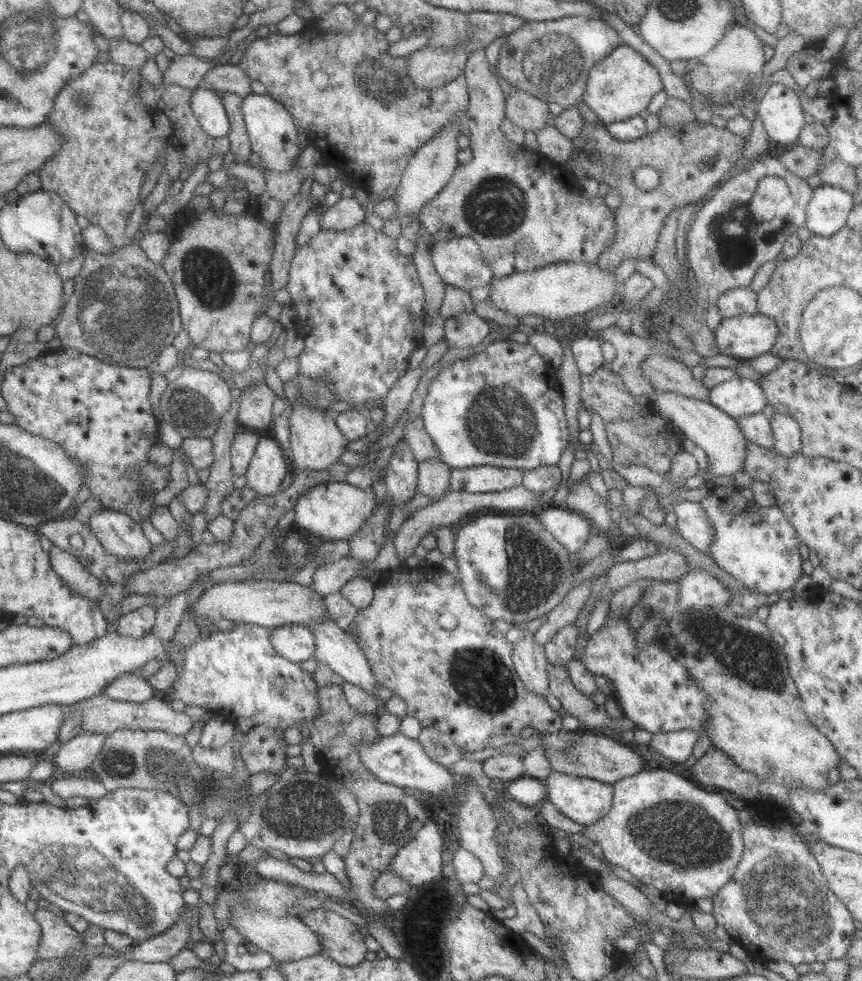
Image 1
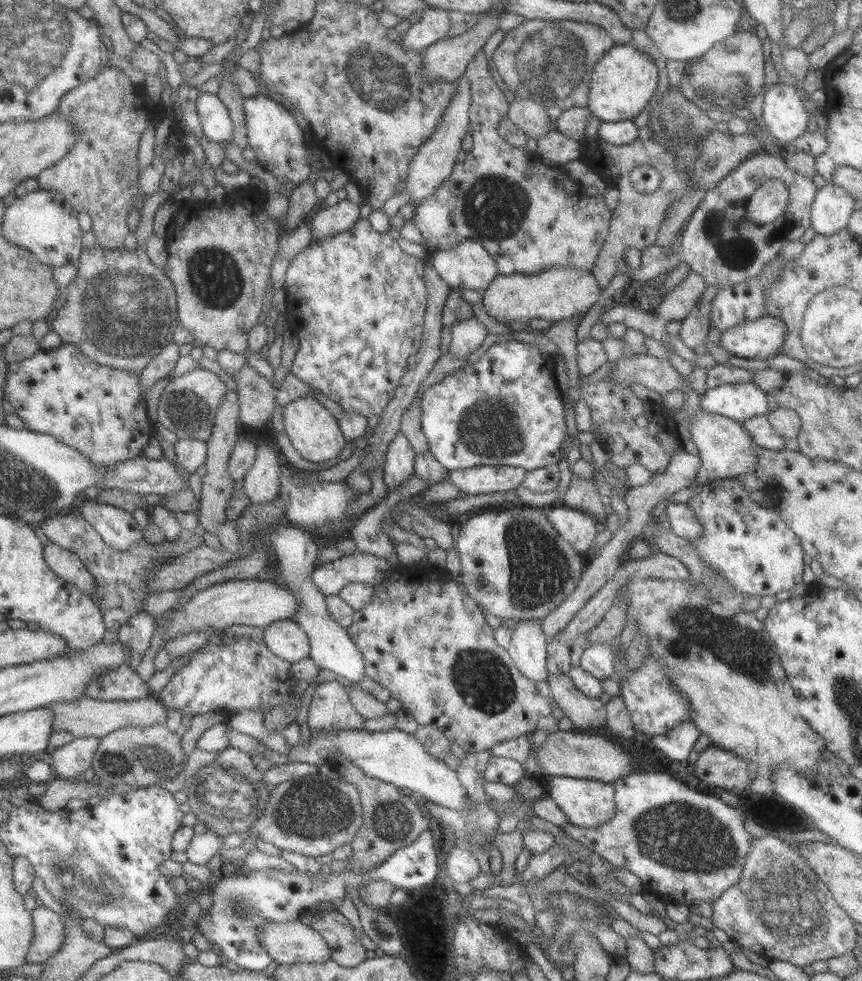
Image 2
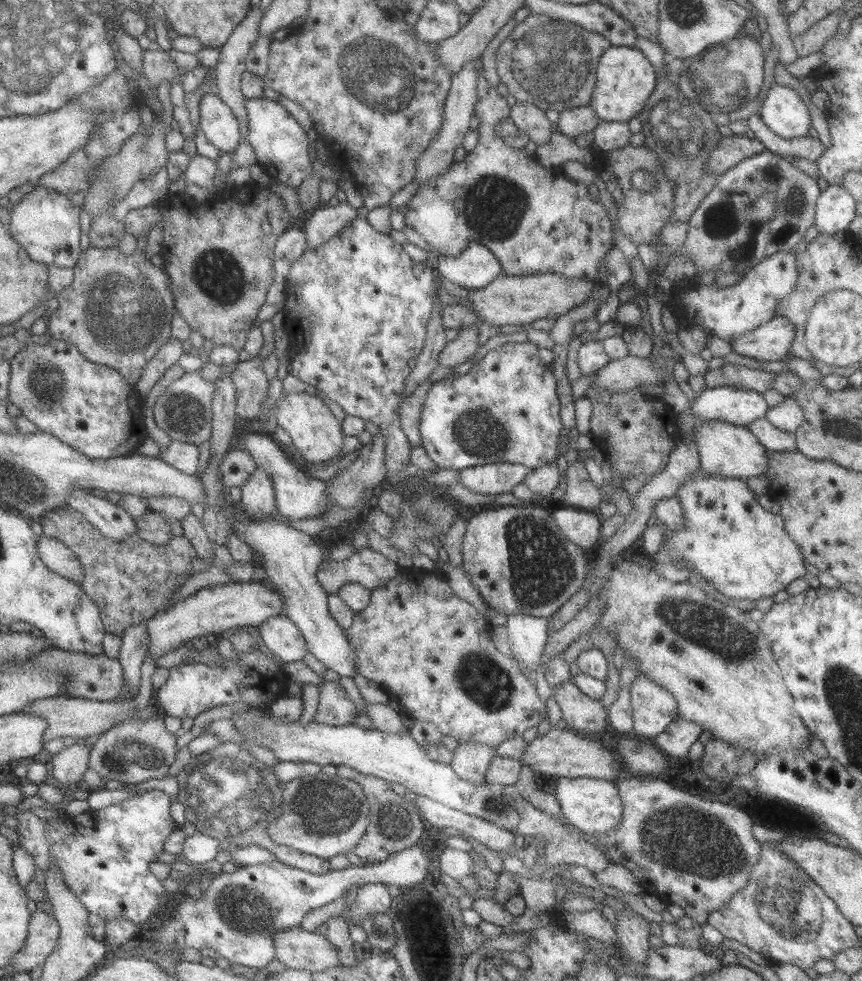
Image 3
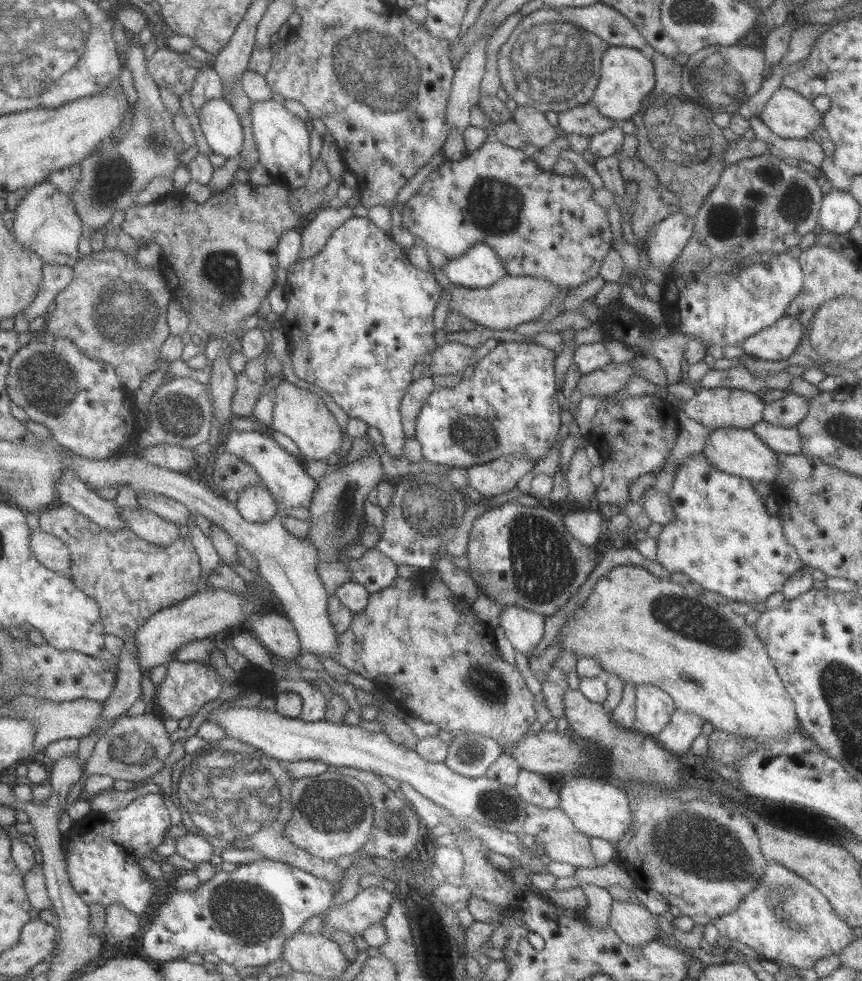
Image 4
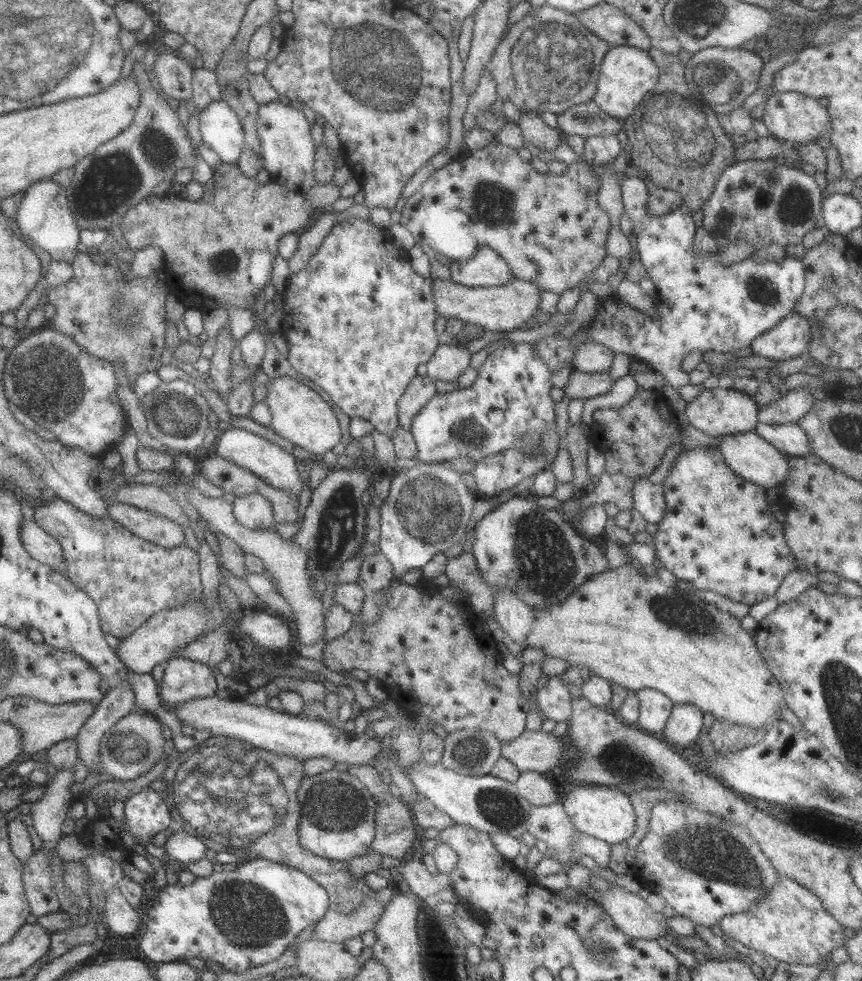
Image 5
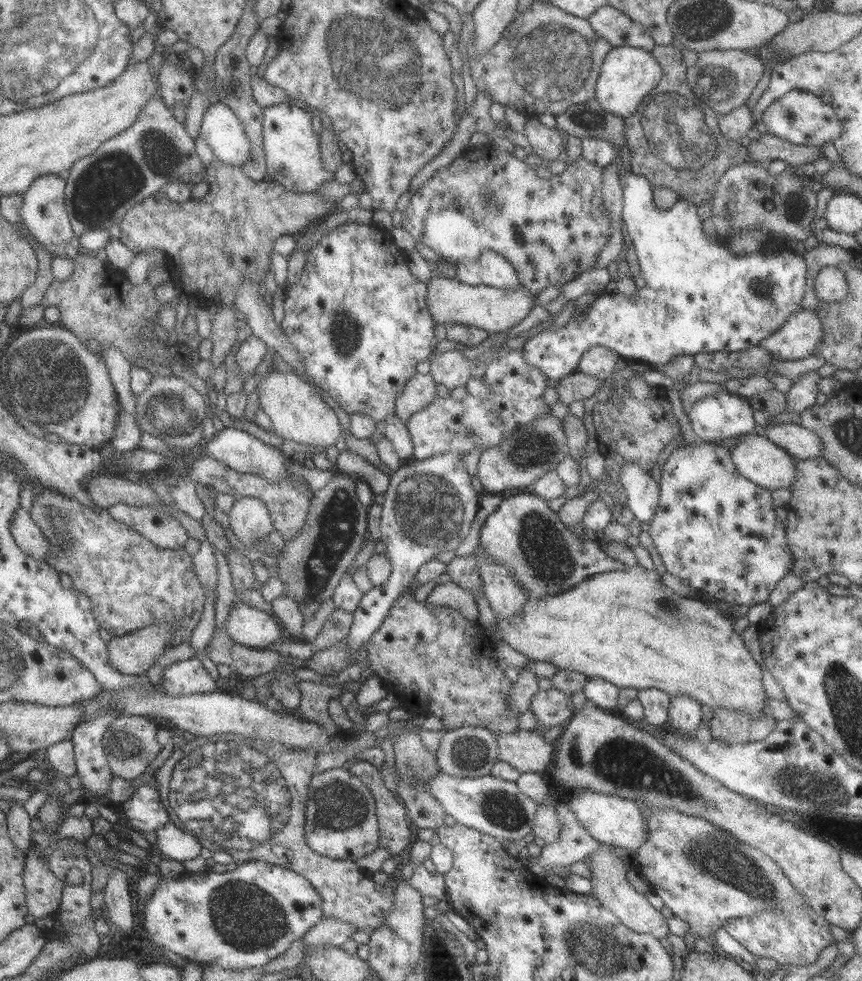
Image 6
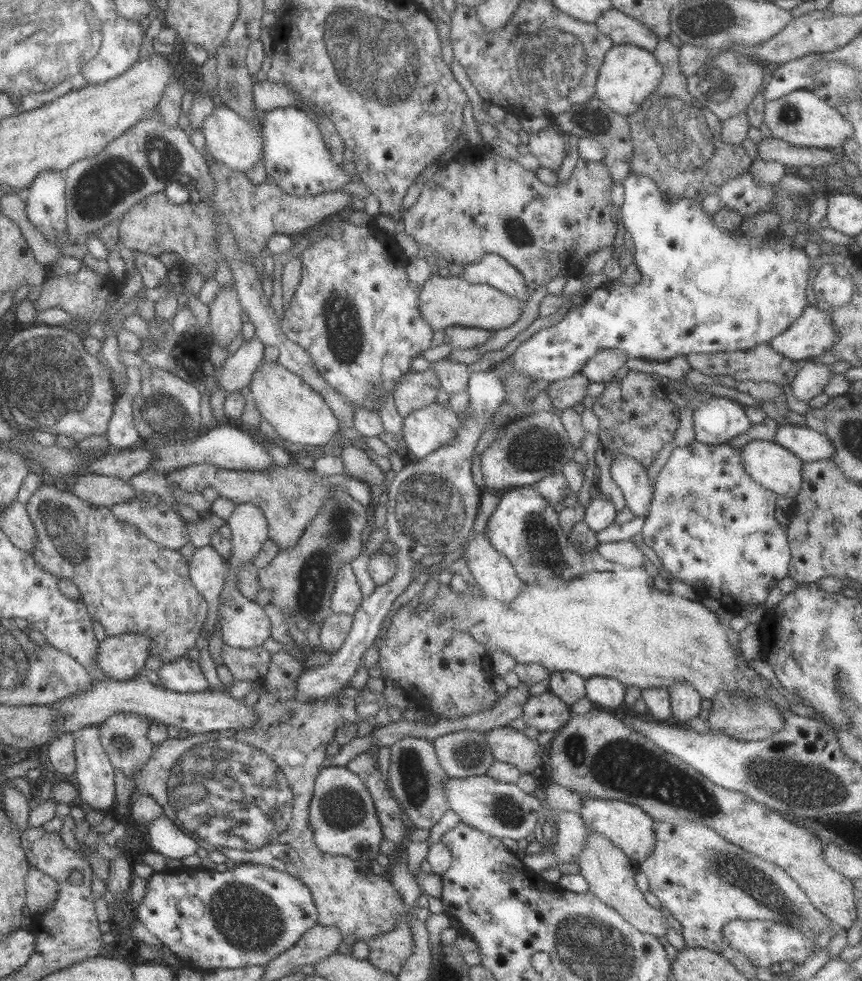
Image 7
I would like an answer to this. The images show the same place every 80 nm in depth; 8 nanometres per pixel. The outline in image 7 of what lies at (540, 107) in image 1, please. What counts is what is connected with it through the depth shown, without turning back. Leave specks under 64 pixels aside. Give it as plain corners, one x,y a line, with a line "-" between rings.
543,128
529,133
527,147
529,154
539,161
539,167
549,169
555,174
567,155
566,143
556,128

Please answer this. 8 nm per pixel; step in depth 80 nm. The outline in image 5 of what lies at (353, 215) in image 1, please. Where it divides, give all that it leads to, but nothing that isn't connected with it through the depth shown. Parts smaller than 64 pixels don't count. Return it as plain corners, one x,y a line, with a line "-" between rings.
327,209
322,213
315,223
304,233
298,236
298,243
295,252
291,258
288,258
288,272
299,272
305,268
311,255
319,248
323,237
331,230
335,224
337,211

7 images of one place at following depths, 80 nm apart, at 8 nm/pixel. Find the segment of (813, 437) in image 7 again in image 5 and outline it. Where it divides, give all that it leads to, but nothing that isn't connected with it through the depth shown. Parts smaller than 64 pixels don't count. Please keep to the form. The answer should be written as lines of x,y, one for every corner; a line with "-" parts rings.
758,422
754,431
785,455
807,456
810,453
808,436
796,422
775,424

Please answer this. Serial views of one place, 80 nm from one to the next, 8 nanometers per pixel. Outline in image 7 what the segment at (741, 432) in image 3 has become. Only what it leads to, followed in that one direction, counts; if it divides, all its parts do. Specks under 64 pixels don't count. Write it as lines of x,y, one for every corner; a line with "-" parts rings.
751,440
742,447
745,472
775,496
794,496
801,488
802,460
775,441

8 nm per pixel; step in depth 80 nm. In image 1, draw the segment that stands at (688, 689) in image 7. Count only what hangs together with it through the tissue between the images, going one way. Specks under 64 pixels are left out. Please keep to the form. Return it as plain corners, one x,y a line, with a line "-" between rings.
684,728
666,733
655,733
650,737
649,745
655,751
673,760
683,762
691,756
691,748
698,737
692,728

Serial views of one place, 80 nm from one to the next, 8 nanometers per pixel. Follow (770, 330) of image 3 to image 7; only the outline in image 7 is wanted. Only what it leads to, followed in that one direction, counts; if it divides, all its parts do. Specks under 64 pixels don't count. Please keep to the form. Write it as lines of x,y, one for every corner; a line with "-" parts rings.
811,302
785,332
774,336
768,345
786,359
806,362
825,354
837,339
838,332
829,311

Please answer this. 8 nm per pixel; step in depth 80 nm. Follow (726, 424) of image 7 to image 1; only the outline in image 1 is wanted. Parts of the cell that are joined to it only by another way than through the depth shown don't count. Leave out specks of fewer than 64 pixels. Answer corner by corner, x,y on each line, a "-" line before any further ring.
740,376
710,388
705,401
734,419
761,413
761,409
766,404
760,384

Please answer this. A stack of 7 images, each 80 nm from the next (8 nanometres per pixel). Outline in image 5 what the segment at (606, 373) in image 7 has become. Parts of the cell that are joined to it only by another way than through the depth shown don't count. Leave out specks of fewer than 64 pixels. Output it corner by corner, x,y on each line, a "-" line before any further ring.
581,342
576,347
572,369
584,373
608,372
613,357
614,352
602,344

